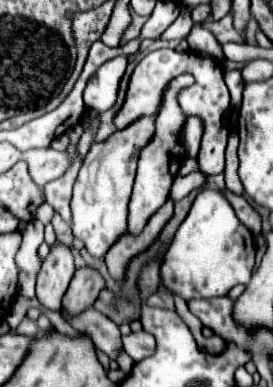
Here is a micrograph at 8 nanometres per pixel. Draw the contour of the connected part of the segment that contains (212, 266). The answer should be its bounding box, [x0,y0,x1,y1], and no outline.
[161,186,255,300]

